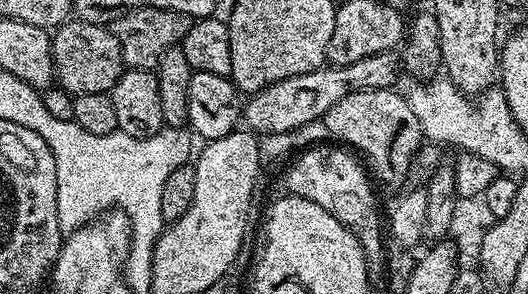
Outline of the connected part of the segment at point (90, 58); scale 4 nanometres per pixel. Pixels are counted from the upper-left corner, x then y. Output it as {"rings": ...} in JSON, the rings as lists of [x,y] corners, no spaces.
{"rings":[[[78,17],[54,28],[51,52],[58,86],[64,87],[73,97],[85,93],[110,93],[125,70],[121,45],[114,30],[102,23],[90,23]]]}

